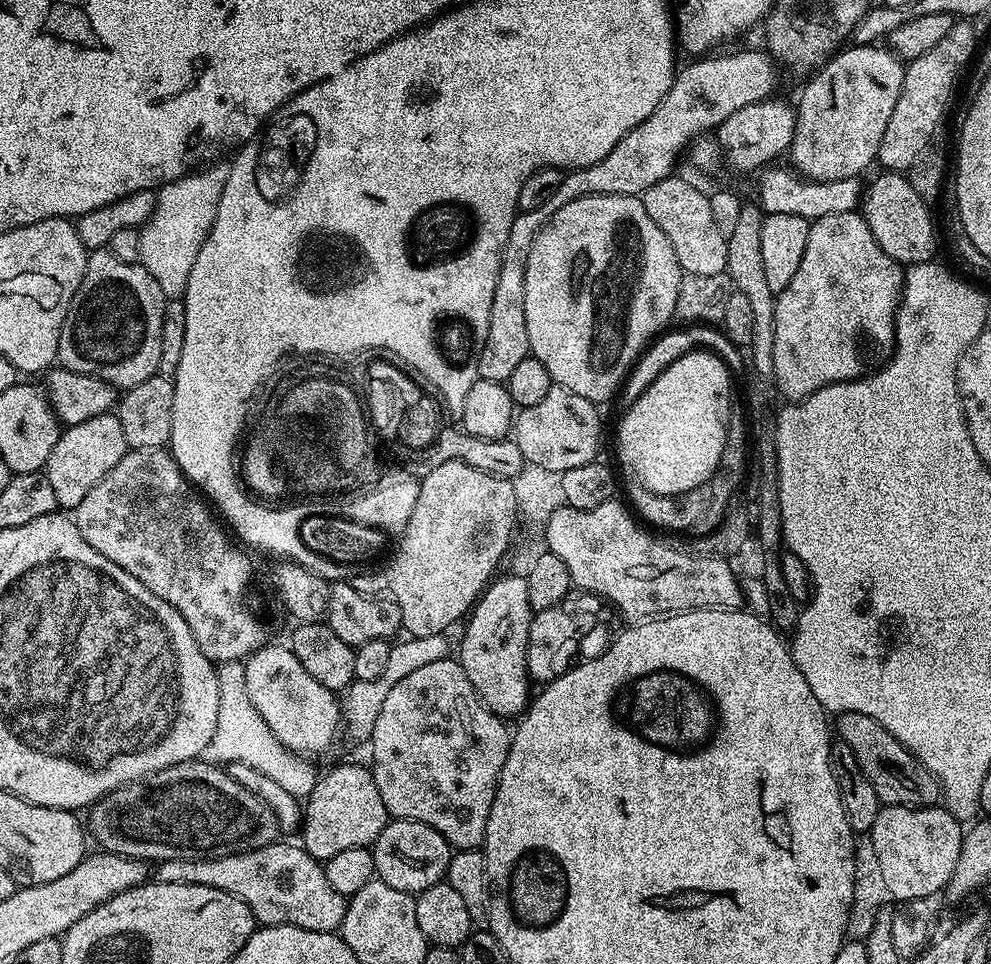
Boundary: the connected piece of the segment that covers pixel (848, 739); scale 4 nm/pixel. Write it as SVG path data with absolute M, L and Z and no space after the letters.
M841 712L835 717L834 732L839 739L854 750L862 774L873 786L881 805L897 804L907 808L926 808L935 805L941 799L942 789L935 776L931 776L919 760L902 746L874 718L857 712Z

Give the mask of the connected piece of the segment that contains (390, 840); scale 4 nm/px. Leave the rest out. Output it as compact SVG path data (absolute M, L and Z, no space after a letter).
M389 819L388 825L371 845L376 876L394 890L419 894L430 886L441 883L448 875L453 847L433 828L417 820Z

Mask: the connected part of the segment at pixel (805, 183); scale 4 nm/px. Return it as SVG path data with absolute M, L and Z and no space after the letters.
M768 166L759 173L760 185L756 192L758 203L768 214L798 214L808 221L817 220L830 214L853 211L862 198L862 184L855 176L845 180L811 180L806 175L788 168L776 168L780 166Z

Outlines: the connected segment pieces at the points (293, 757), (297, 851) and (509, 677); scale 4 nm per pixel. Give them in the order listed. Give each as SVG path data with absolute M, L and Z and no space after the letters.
M239 660L223 661L216 669L216 677L220 687L218 694L220 709L218 710L218 726L214 726L211 755L216 755L215 759L224 766L230 762L242 762L246 766L254 766L254 770L262 770L262 774L266 774L266 778L274 778L274 782L278 782L278 786L283 786L289 794L294 794L297 798L306 798L310 795L316 785L318 772L308 765L311 763L305 757L298 756L295 752L289 751L286 746L282 746L282 742L278 742L278 738L274 738L270 726L266 726L262 714L258 714L258 710L254 710L254 702L250 702L250 694L246 690L246 670L243 663Z
M277 842L246 854L214 858L213 860L162 860L155 865L155 868L154 880L158 884L214 886L226 894L234 894L234 898L238 898L242 902L246 902L246 906L250 906L252 915L264 926L289 924L311 932L336 932L344 923L345 897L340 896L338 890L334 890L334 886L330 886L330 882L326 882L326 874L321 861L315 860L299 843Z
M502 576L489 583L467 617L468 629L460 644L458 659L480 701L494 715L509 718L516 715L519 717L530 703L526 646L534 613L526 598L524 576Z

